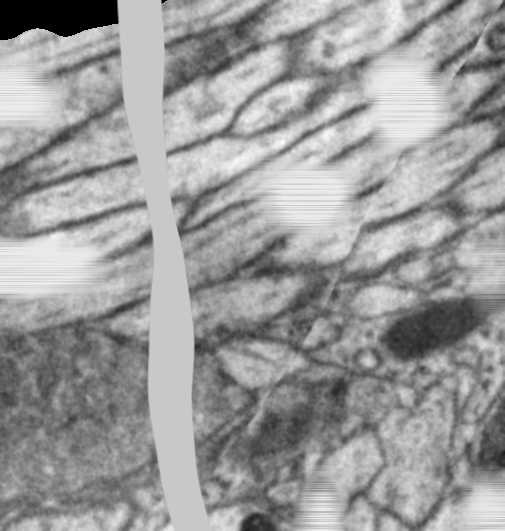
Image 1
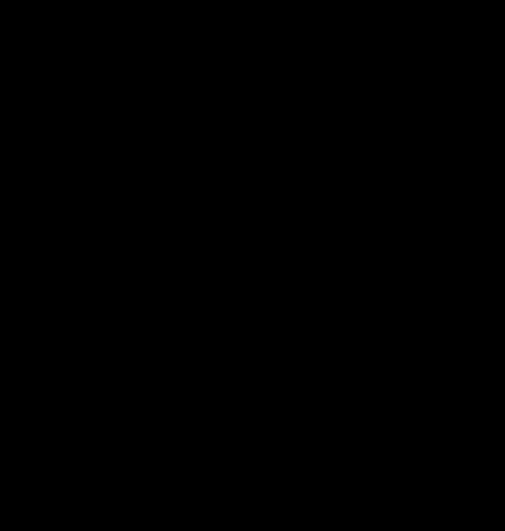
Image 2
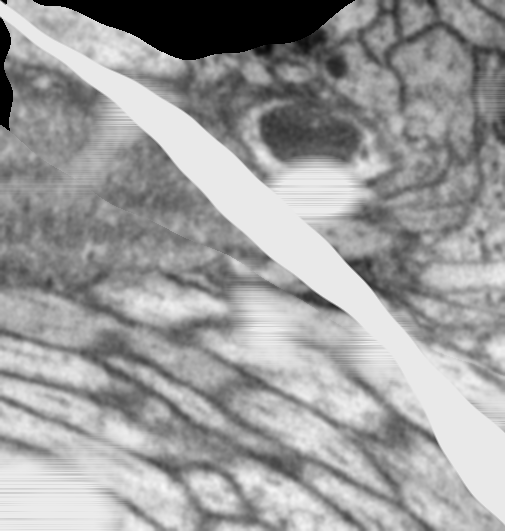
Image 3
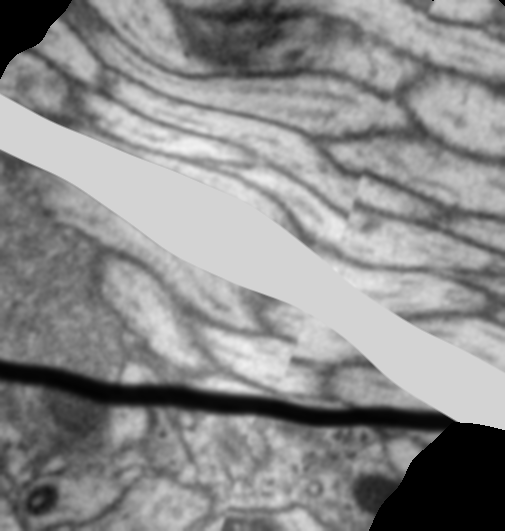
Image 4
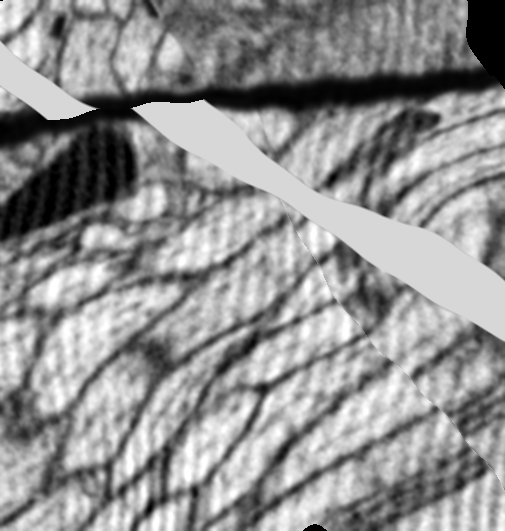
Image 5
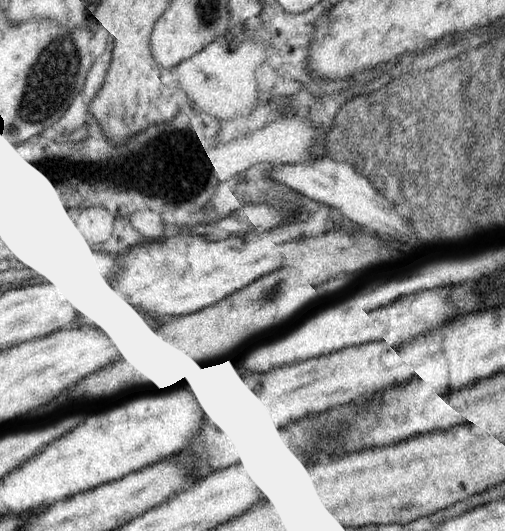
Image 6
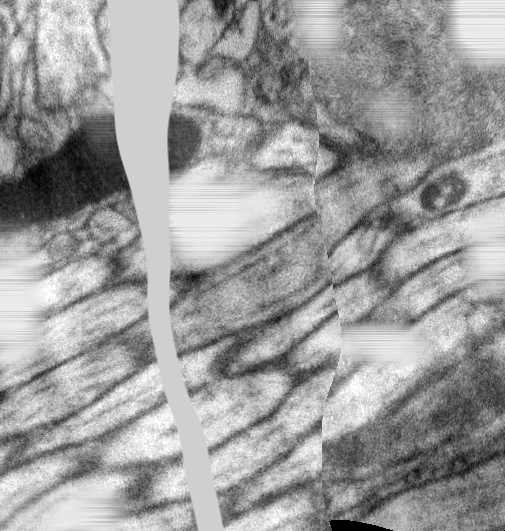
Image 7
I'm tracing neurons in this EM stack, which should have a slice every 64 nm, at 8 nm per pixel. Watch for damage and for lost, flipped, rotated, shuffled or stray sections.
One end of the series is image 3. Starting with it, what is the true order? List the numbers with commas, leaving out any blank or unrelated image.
3, 4, 1, 5, 7, 6

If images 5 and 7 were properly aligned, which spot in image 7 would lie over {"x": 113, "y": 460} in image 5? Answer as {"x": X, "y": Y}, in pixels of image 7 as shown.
{"x": 77, "y": 414}

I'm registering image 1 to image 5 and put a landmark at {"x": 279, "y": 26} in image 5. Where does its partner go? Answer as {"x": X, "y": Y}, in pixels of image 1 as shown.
{"x": 143, "y": 467}

